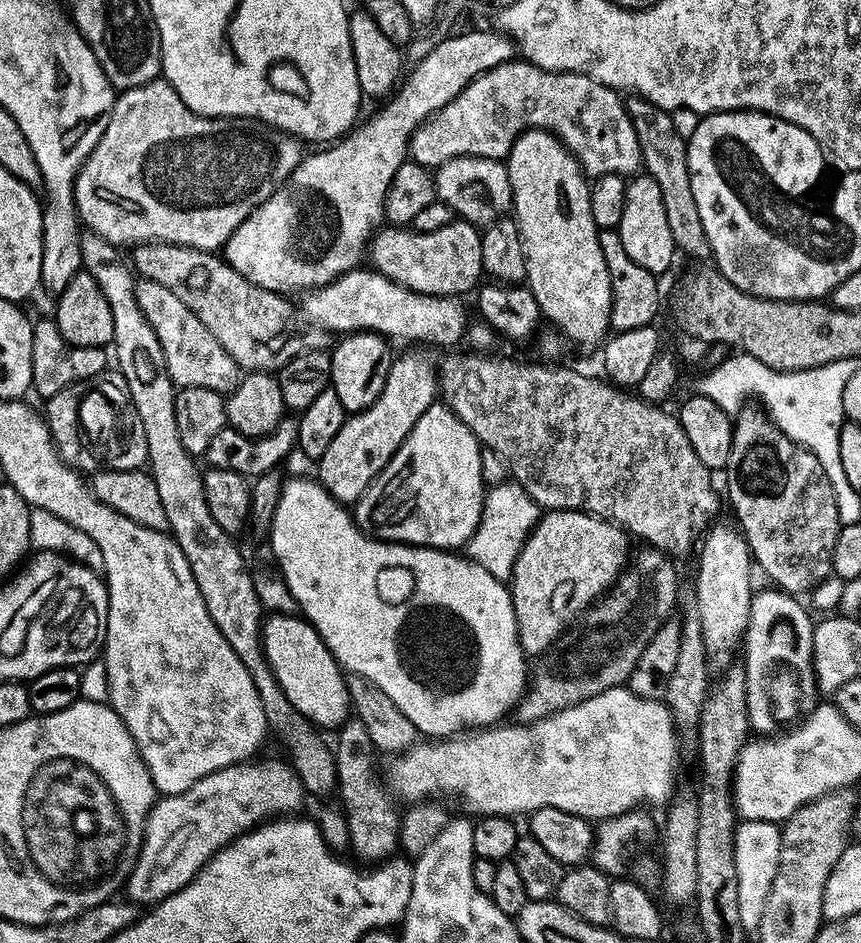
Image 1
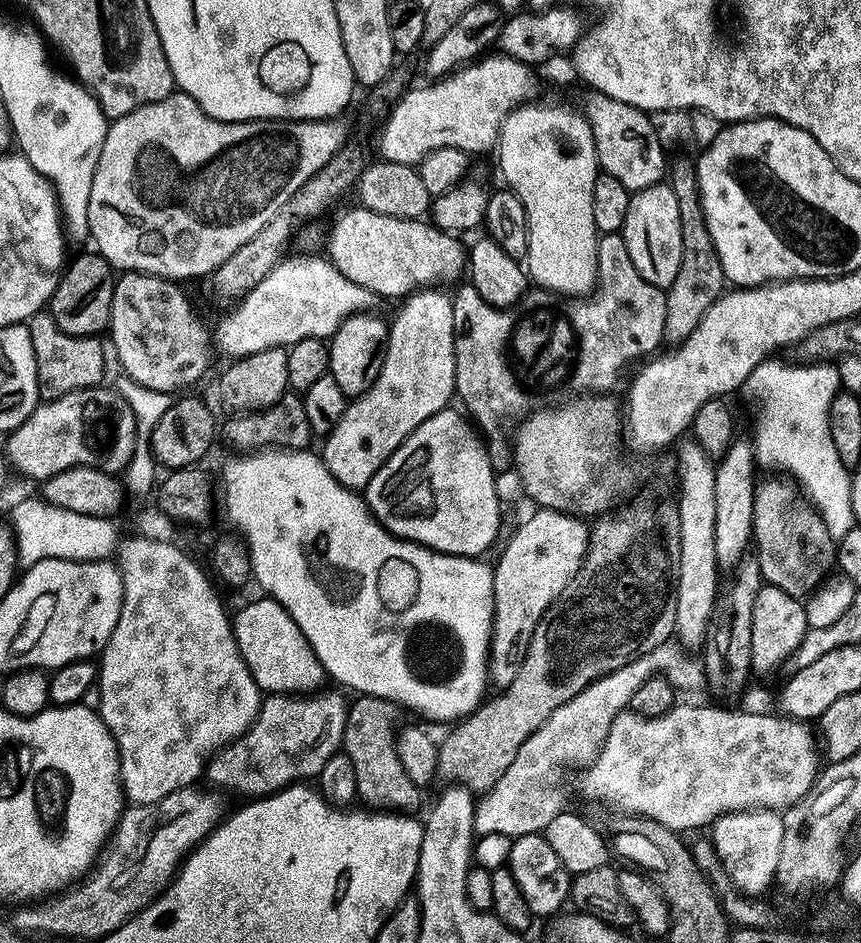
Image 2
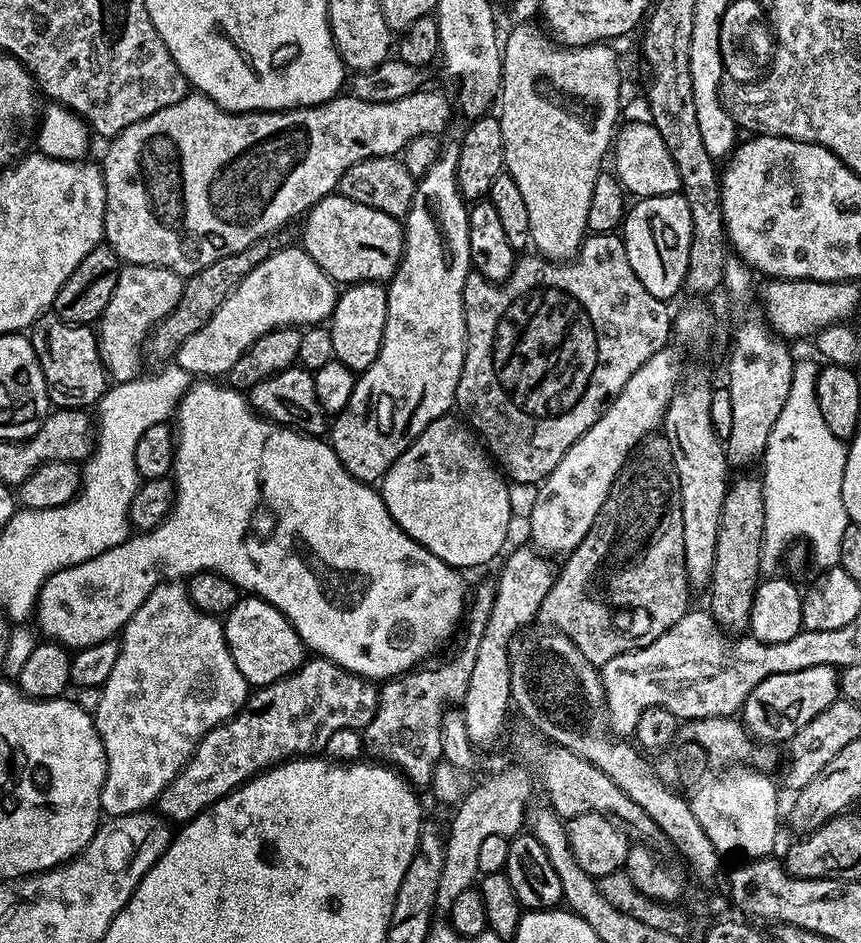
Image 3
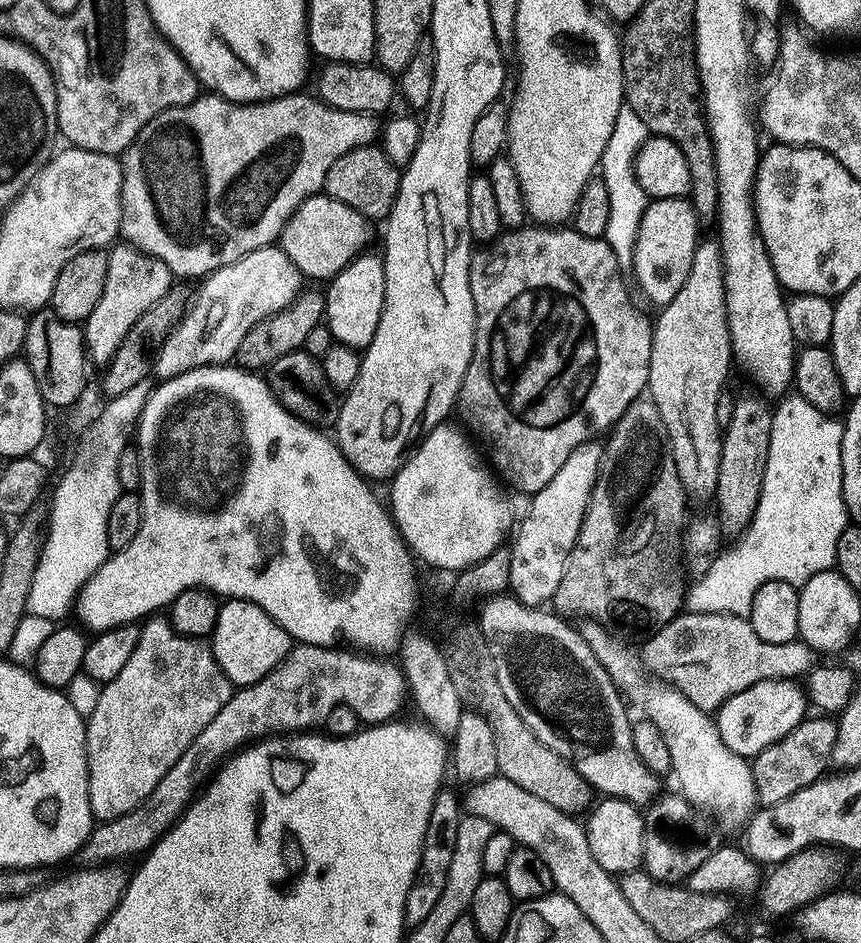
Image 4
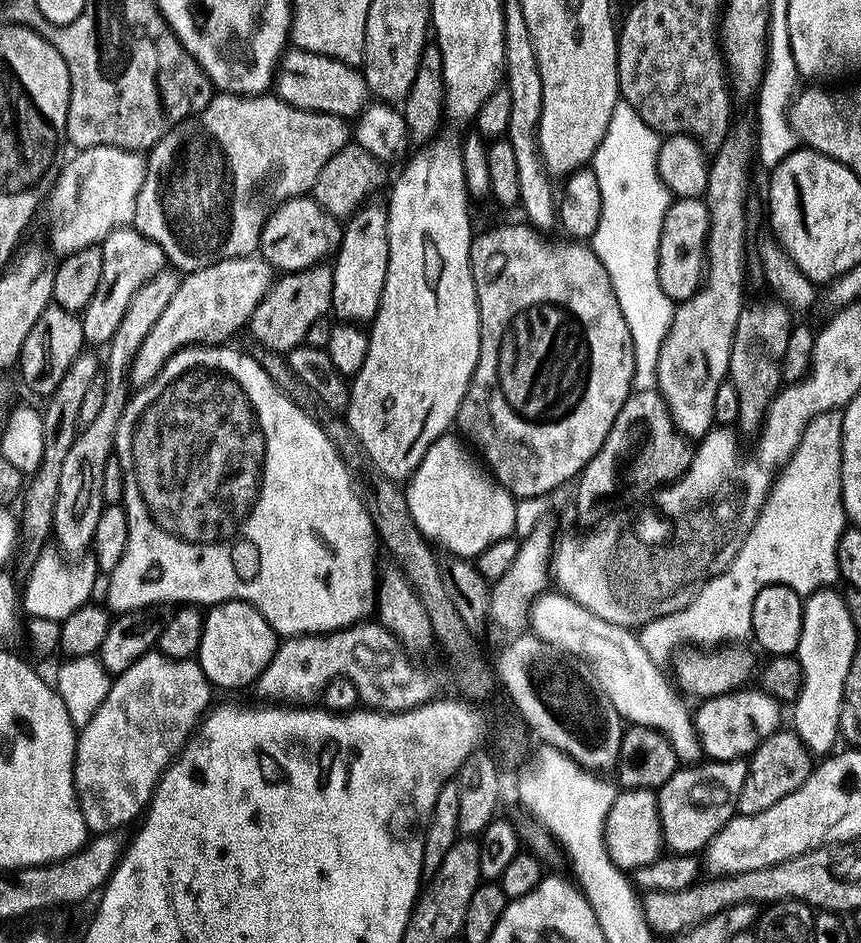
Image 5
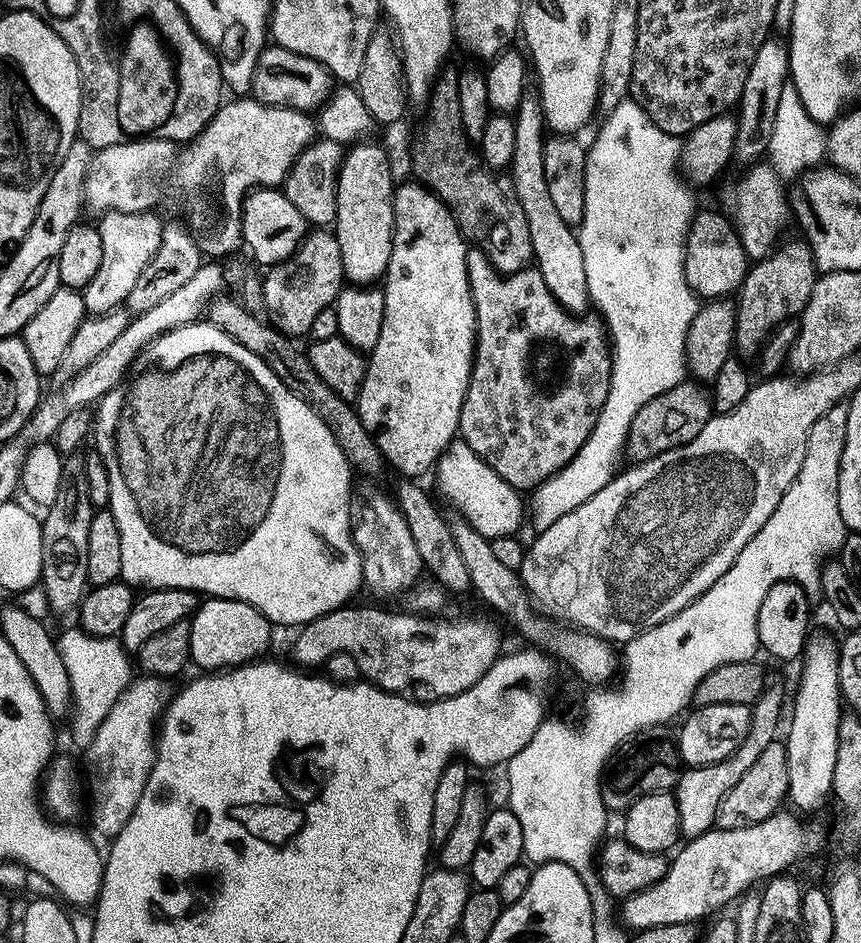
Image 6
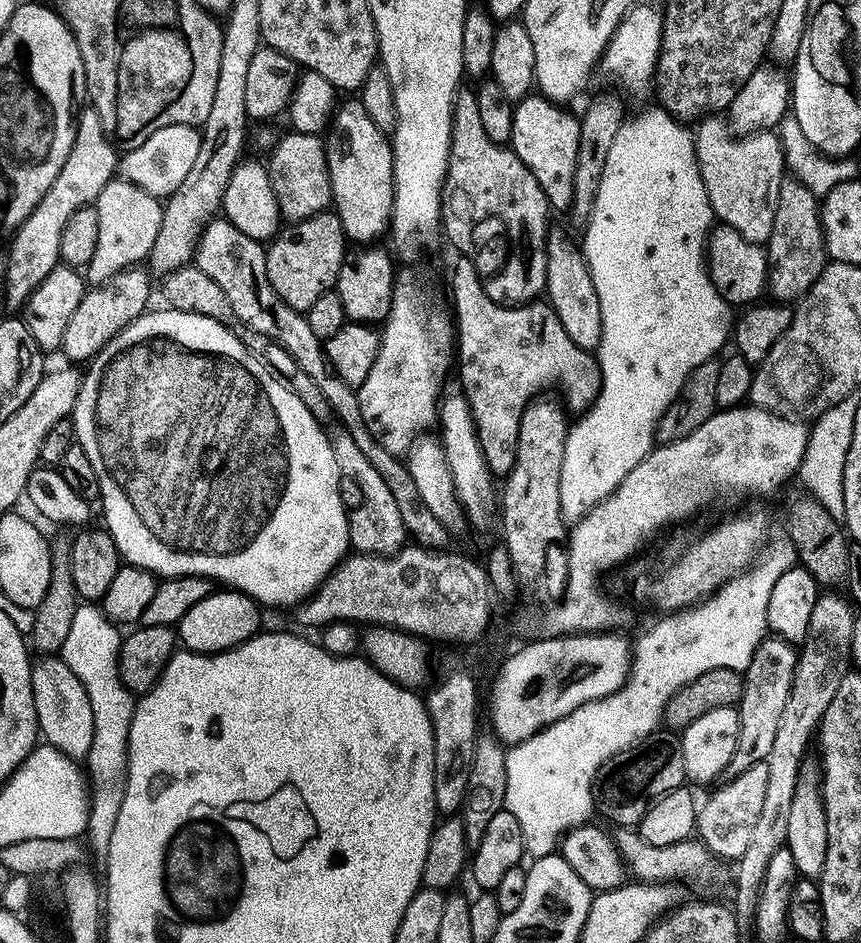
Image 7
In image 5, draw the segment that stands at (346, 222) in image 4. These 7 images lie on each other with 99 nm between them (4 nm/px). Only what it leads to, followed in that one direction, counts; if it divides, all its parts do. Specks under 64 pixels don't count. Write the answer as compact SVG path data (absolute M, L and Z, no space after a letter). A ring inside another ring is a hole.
M301 194L281 204L269 216L260 235L258 252L273 269L281 273L302 271L327 261L339 248L341 235L341 221L331 216L321 204L316 203L315 199Z

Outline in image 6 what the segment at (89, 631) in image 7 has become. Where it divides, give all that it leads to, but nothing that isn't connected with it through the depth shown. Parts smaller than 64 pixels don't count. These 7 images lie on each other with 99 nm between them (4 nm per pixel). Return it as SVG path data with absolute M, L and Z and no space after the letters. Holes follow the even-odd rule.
M79 626L65 630L56 640L58 654L62 654L62 663L66 666L66 674L70 674L70 690L72 691L72 740L80 746L87 746L98 734L98 728L120 695L127 690L134 679L133 661L119 639L111 636L91 636L83 632Z

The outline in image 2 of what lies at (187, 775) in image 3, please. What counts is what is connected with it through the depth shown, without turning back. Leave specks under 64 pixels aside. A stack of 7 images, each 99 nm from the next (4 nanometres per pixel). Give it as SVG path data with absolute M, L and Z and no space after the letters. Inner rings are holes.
M317 690L311 694L268 694L261 699L260 709L256 715L256 721L252 723L251 728L247 728L244 735L238 740L232 740L230 743L225 744L206 765L206 780L209 780L211 787L216 790L225 788L228 792L241 792L244 798L259 798L261 796L270 796L273 792L278 792L282 788L288 787L290 784L297 782L308 782L312 779L319 777L322 766L331 756L337 755L341 751L341 744L343 742L343 731L347 726L347 714L349 710L350 700L349 697L344 697L343 691L340 692L324 692L325 690Z

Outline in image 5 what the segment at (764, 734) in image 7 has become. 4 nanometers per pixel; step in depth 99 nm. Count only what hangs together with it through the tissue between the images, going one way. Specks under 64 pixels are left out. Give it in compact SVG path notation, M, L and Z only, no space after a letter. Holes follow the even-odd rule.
M741 758L739 760L709 760L694 762L689 766L677 767L670 778L655 793L657 798L657 812L660 815L661 838L663 847L669 853L677 856L690 856L700 854L705 851L708 844L724 826L737 815L736 803L740 797L742 785L746 782L748 773L748 761Z

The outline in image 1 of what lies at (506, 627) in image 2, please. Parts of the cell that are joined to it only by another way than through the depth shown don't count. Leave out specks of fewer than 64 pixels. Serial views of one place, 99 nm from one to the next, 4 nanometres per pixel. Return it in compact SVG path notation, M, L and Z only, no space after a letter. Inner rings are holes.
M548 510L541 515L540 521L536 523L535 530L528 535L527 542L522 546L522 550L518 554L518 558L514 562L514 570L510 577L510 591L512 593L512 605L514 606L514 614L516 615L516 625L518 626L518 638L522 650L526 654L543 654L552 647L553 644L559 640L560 635L579 617L581 614L588 611L601 596L607 593L608 589L615 584L616 579L619 578L621 572L624 571L626 565L630 560L630 552L628 556L628 540L630 541L629 533L624 529L613 524L610 520L599 520L596 516L590 515L588 512L581 512L579 510L574 512L558 512L555 510Z

